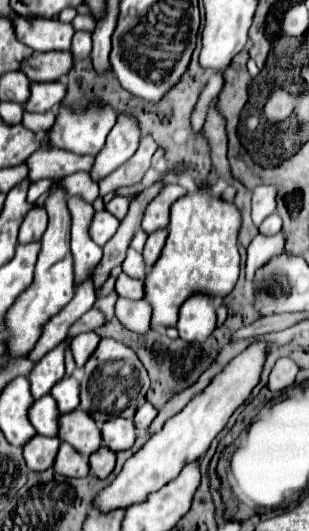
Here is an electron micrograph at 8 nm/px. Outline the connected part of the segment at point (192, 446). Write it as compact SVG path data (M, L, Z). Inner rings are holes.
M254 341L248 349L236 355L210 381L210 385L204 391L194 395L192 401L188 401L188 405L180 413L170 417L164 423L164 427L158 433L154 433L146 441L146 445L124 463L120 475L94 499L94 505L98 505L104 511L110 511L118 507L130 507L132 503L140 503L140 499L146 499L148 493L158 491L164 483L172 481L186 463L190 463L192 459L200 459L208 451L212 439L226 427L232 413L248 399L252 389L258 385L268 353L268 341Z

